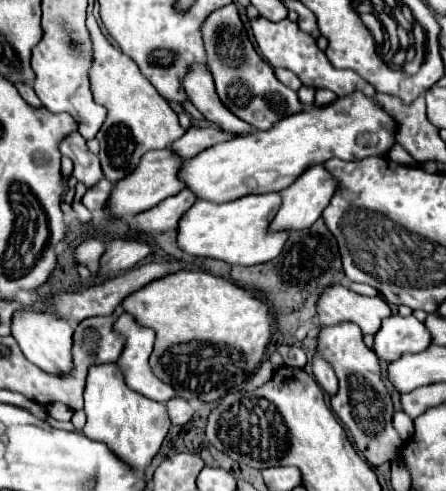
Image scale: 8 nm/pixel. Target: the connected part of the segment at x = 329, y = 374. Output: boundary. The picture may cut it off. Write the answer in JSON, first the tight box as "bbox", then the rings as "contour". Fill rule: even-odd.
{"bbox":[313,355,337,395],"contour":[[[313,355],[313,377],[317,379],[317,383],[323,387],[323,391],[327,391],[329,395],[337,391],[337,377],[333,367],[319,355]]]}

